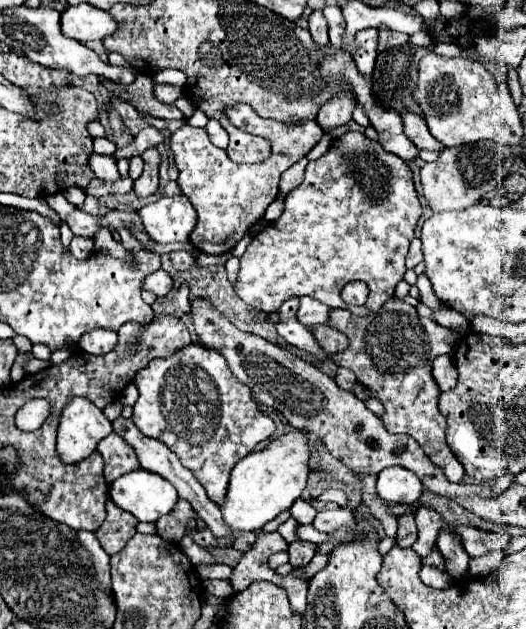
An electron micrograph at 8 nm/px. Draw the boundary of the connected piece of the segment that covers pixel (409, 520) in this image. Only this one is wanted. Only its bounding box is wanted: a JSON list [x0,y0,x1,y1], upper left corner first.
[397,513,417,547]

